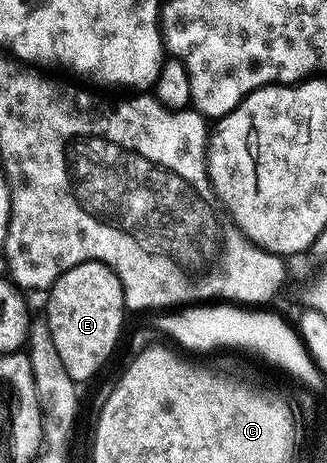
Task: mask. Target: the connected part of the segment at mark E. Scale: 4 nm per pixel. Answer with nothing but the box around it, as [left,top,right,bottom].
[46,263,124,385]

